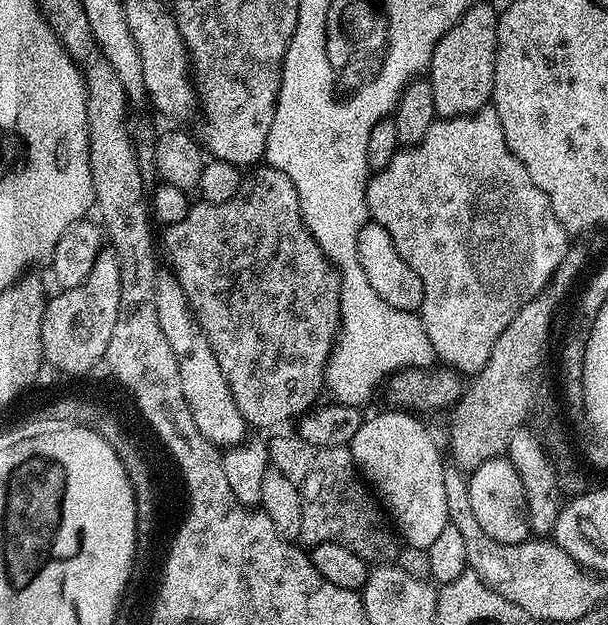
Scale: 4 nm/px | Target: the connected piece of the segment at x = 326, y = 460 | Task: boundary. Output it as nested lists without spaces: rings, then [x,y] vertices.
[[[276,432],[273,438],[267,439],[268,444],[268,460],[275,469],[282,472],[282,476],[286,476],[286,480],[290,480],[290,484],[294,484],[294,488],[298,488],[298,496],[302,500],[302,532],[300,538],[308,541],[308,544],[318,542],[333,542],[334,544],[342,544],[342,548],[350,548],[350,552],[356,552],[358,556],[362,556],[365,562],[369,564],[392,564],[397,561],[397,554],[401,550],[402,542],[398,537],[397,531],[394,529],[393,523],[386,519],[385,511],[382,509],[381,503],[374,497],[373,491],[366,485],[363,477],[356,469],[356,461],[352,459],[352,451],[347,446],[339,446],[338,448],[318,448],[314,444],[306,444],[306,440],[302,440],[295,433],[280,434],[284,432]]]

